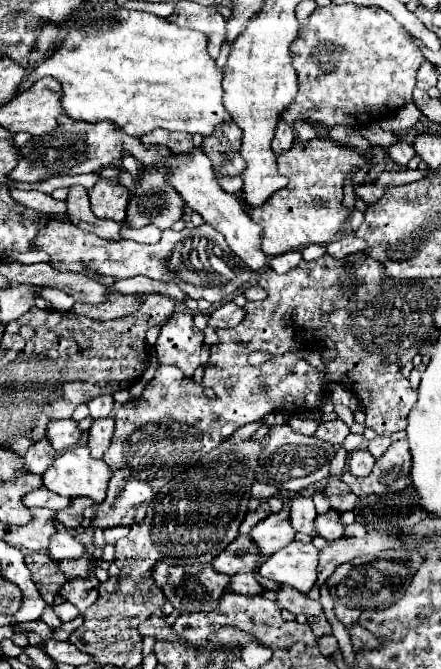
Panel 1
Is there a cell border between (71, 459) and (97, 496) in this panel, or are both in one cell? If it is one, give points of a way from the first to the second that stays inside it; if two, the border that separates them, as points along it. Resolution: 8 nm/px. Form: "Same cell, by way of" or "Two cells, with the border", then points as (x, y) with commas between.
Same cell, by way of (83, 480)

